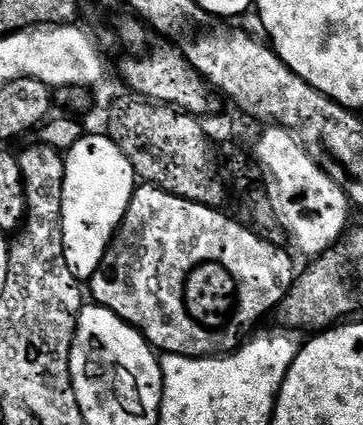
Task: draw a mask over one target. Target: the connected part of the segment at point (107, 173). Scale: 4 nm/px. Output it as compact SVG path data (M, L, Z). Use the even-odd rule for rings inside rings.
M86 134L64 156L64 185L62 186L62 242L66 266L81 282L91 281L106 250L112 244L132 196L138 187L134 166L118 150L107 134Z

